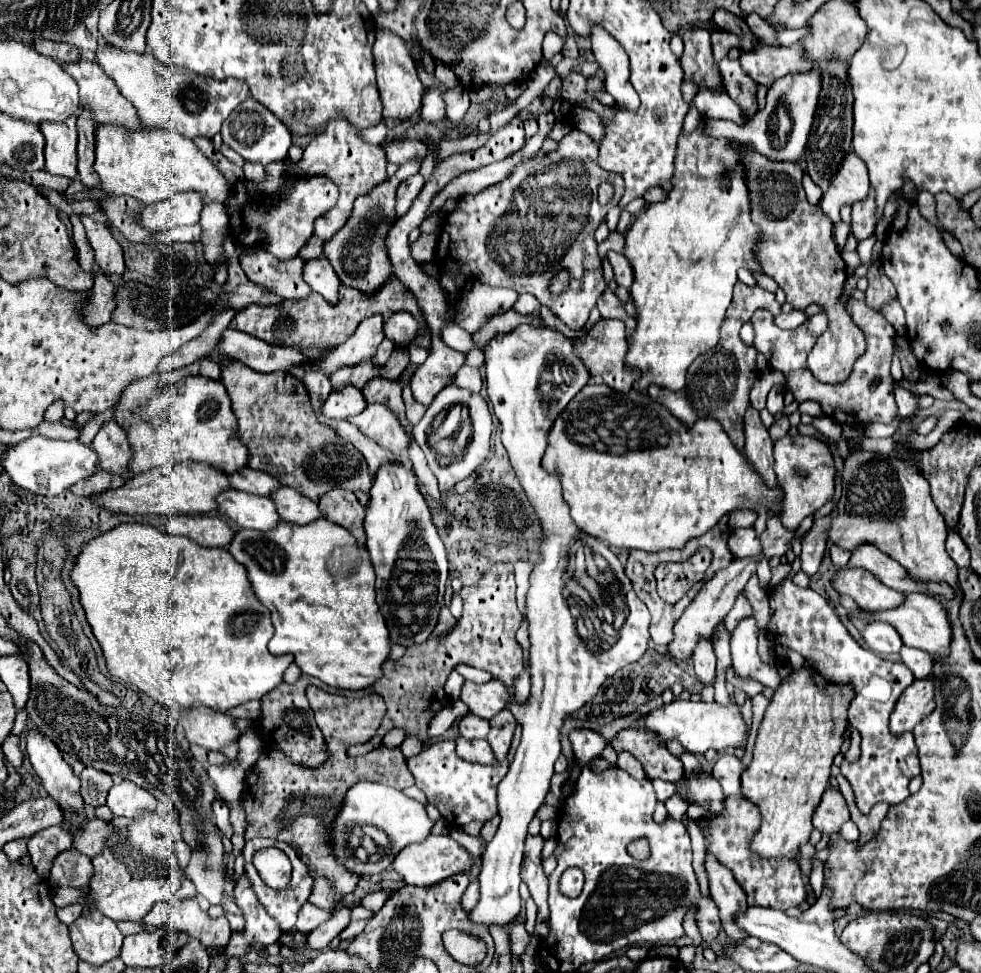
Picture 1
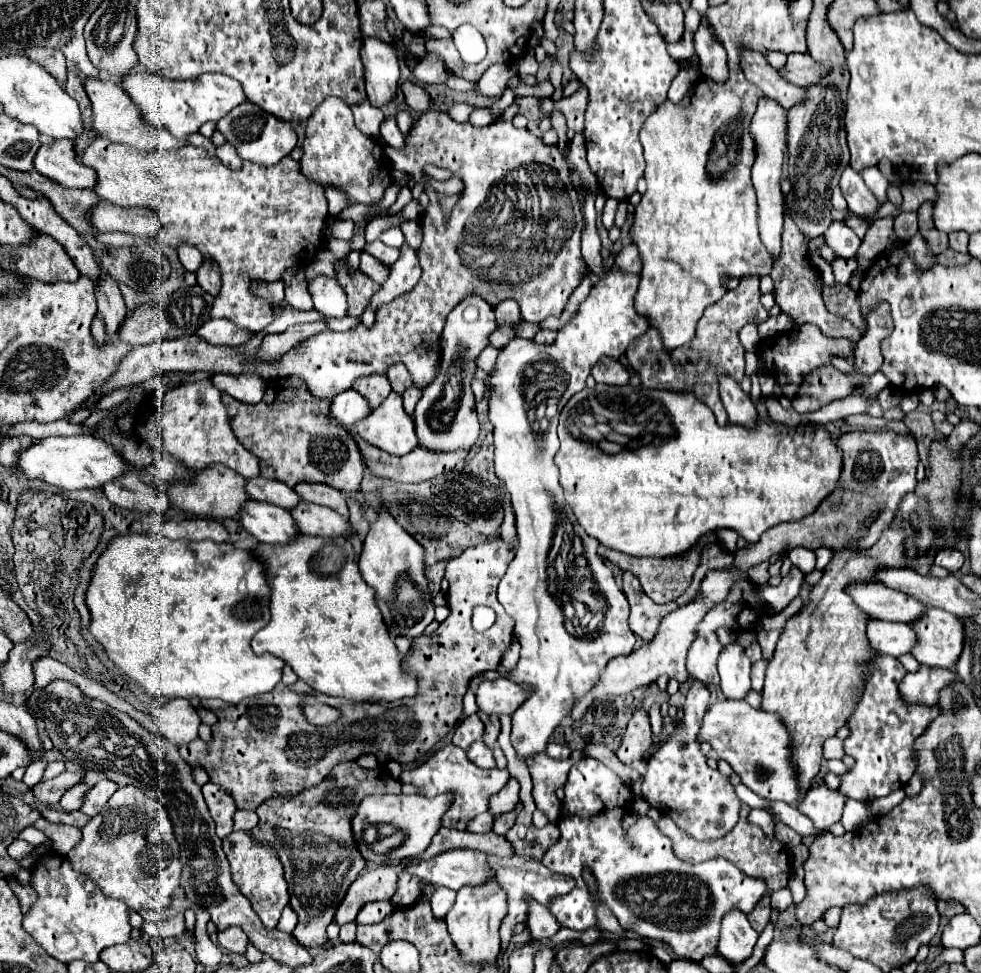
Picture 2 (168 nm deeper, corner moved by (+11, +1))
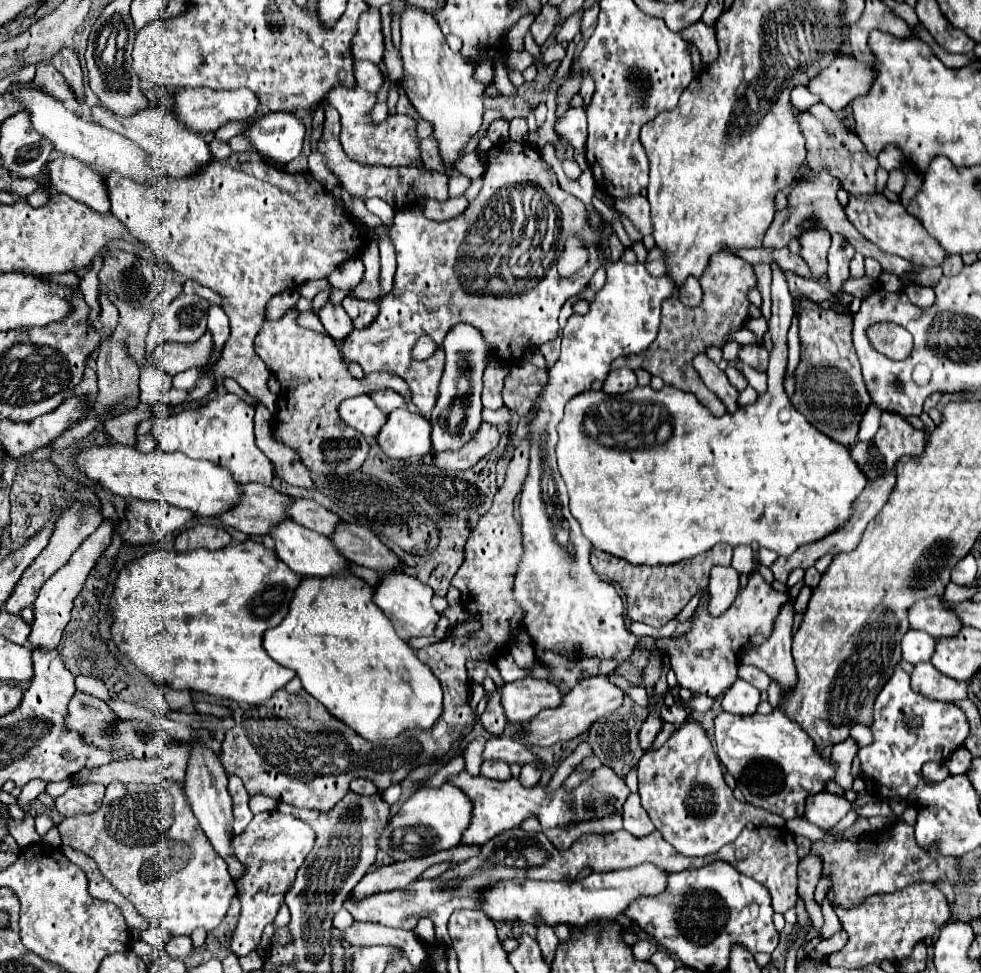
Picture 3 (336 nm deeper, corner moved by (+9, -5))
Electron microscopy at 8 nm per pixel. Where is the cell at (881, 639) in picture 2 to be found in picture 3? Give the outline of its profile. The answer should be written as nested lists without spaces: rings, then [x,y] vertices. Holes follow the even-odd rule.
[[[910,629],[902,637],[902,657],[906,661],[910,661],[912,665],[922,663],[922,661],[930,661],[934,655],[934,647],[936,647],[936,639],[924,631]]]

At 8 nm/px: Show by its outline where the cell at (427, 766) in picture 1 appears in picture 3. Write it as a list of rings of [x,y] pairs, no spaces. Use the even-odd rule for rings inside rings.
[[[608,767],[596,769],[586,781],[582,781],[572,791],[566,791],[564,787],[550,791],[548,783],[544,783],[544,785],[536,783],[532,787],[524,787],[518,779],[492,781],[482,775],[472,777],[466,771],[452,777],[450,783],[462,787],[474,803],[474,819],[472,819],[470,827],[464,831],[464,839],[462,839],[468,845],[484,845],[486,841],[494,839],[496,835],[518,827],[528,817],[536,817],[540,821],[542,829],[552,829],[552,827],[570,827],[572,823],[590,821],[594,817],[602,819],[612,813],[622,813],[624,801],[630,795],[630,789],[626,787],[624,779],[620,779]]]

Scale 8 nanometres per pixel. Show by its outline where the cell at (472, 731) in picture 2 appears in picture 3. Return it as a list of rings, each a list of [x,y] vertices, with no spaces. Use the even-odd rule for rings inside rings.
[[[476,737],[468,743],[466,751],[464,751],[464,759],[466,759],[466,771],[470,775],[480,775],[480,765],[482,765],[482,749],[484,749],[486,739],[484,737]]]

